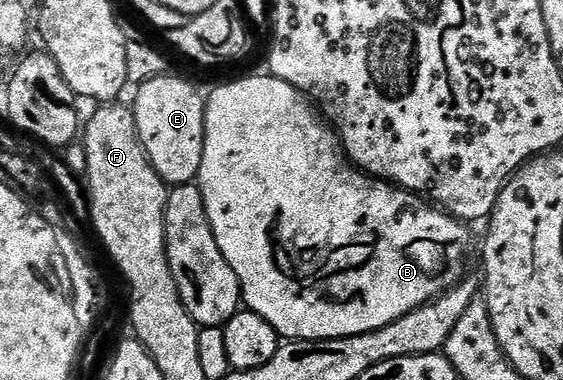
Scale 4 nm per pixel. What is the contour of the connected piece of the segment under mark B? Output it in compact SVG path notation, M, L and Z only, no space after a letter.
M271 75L263 76L244 77L241 81L218 86L212 94L207 94L204 106L204 150L198 184L206 203L206 215L210 219L214 239L218 239L218 247L222 255L226 255L226 263L234 267L240 280L243 304L251 312L262 315L262 319L266 319L266 323L270 323L270 327L274 327L281 338L288 341L329 341L335 337L353 337L386 327L402 319L402 315L427 305L429 301L460 284L465 276L464 260L472 245L472 237L468 234L469 226L451 213L441 211L423 196L356 168L348 160L335 129L305 94L282 79Z

